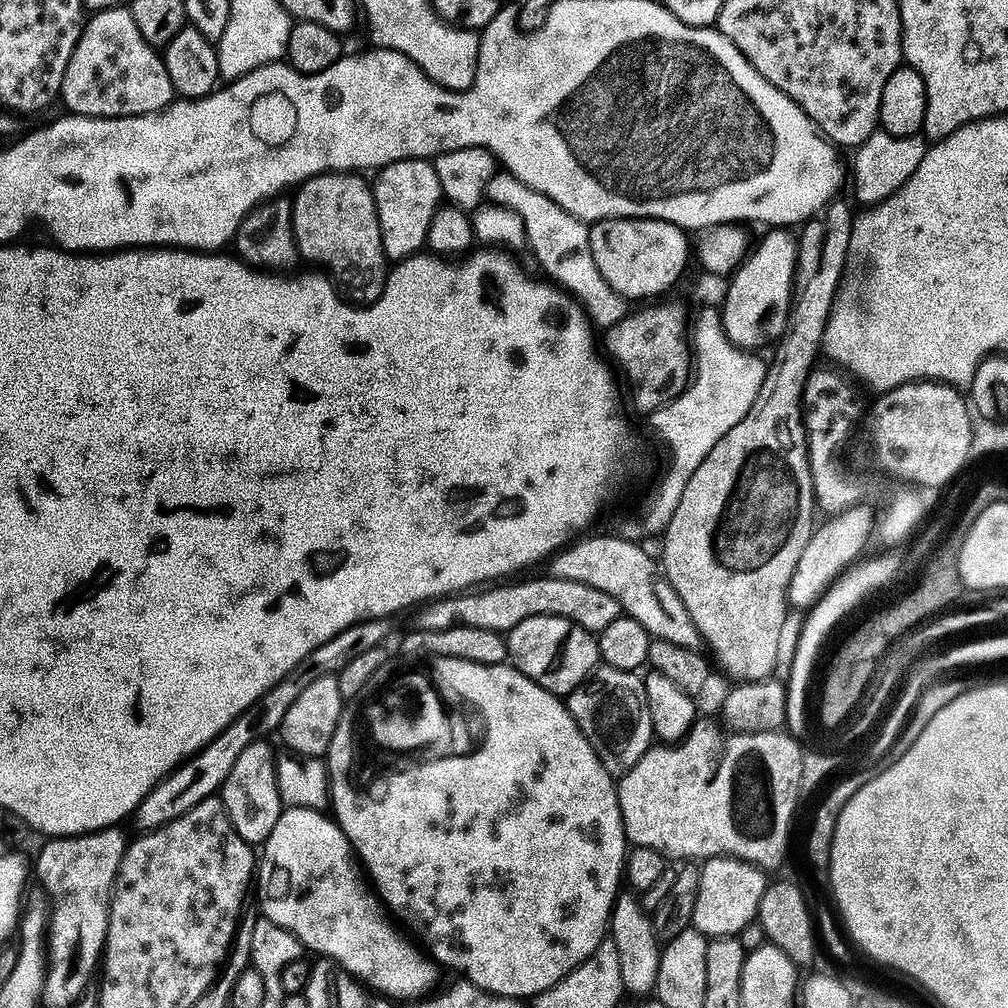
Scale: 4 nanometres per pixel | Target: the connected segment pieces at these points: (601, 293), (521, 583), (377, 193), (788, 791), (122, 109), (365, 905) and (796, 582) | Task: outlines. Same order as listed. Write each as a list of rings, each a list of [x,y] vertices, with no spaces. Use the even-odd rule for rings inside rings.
[[[497,174],[492,179],[487,199],[498,207],[509,208],[522,216],[523,222],[526,222],[527,247],[536,255],[541,270],[545,272],[543,275],[575,297],[597,329],[613,328],[624,320],[626,301],[612,289],[606,278],[602,278],[602,270],[598,270],[598,262],[594,262],[594,250],[590,250],[592,229],[589,225],[574,218],[574,214],[562,210],[562,206],[546,198],[546,194],[530,190],[530,186],[511,174]]]
[[[551,574],[540,576],[537,580],[524,579],[528,578],[519,579],[517,582],[502,582],[485,590],[469,590],[463,594],[437,601],[434,605],[421,611],[421,614],[423,614],[417,618],[415,627],[422,632],[441,632],[442,630],[454,630],[455,628],[470,628],[472,630],[490,630],[491,632],[507,634],[518,626],[522,626],[522,622],[530,622],[530,618],[557,616],[582,626],[587,632],[599,634],[606,630],[606,626],[610,626],[610,622],[619,620],[622,615],[620,603],[612,598],[610,594],[602,594],[602,590],[582,586],[582,582],[570,582]]]
[[[403,160],[379,169],[375,176],[372,193],[378,206],[384,252],[389,261],[399,262],[423,253],[436,213],[446,200],[435,163],[431,160]]]
[[[697,722],[683,740],[671,746],[649,748],[638,766],[619,777],[624,835],[628,837],[629,845],[653,848],[672,862],[707,862],[731,858],[745,860],[747,864],[755,864],[757,868],[765,870],[780,868],[788,856],[792,819],[798,815],[794,802],[802,802],[802,798],[792,798],[792,786],[801,786],[803,782],[805,749],[800,749],[802,744],[799,739],[783,731],[732,734],[724,744],[725,729],[721,728],[716,724]],[[740,836],[752,836],[756,842],[746,842]]]
[[[111,8],[95,13],[85,23],[60,95],[62,104],[68,107],[65,109],[71,115],[93,116],[95,120],[161,113],[177,99],[161,53],[142,38],[128,8]]]
[[[290,808],[281,814],[278,826],[274,826],[274,834],[270,834],[267,844],[263,845],[262,859],[258,864],[258,888],[260,884],[260,904],[264,907],[264,912],[262,912],[263,919],[269,920],[270,922],[278,922],[278,926],[282,926],[286,930],[294,933],[304,943],[305,949],[309,953],[317,952],[315,954],[317,957],[336,961],[340,967],[348,971],[350,976],[356,977],[357,980],[367,985],[371,991],[385,998],[391,998],[393,1001],[399,1002],[399,1000],[412,999],[415,1001],[417,998],[425,997],[429,993],[427,991],[436,982],[437,965],[411,939],[408,939],[408,941],[400,937],[401,929],[390,919],[389,913],[386,911],[385,905],[382,903],[379,895],[373,891],[369,881],[362,875],[362,868],[358,863],[358,857],[353,849],[352,843],[346,838],[346,834],[340,829],[340,825],[336,823],[335,819],[328,817],[327,820],[326,817],[327,815],[324,812],[302,810],[301,808]]]
[[[856,505],[850,511],[825,521],[825,525],[824,523],[819,525],[813,532],[810,543],[806,546],[801,561],[798,562],[788,591],[789,605],[795,611],[798,609],[807,612],[813,608],[833,582],[866,552],[864,550],[876,528],[876,513],[874,514],[866,505]]]

